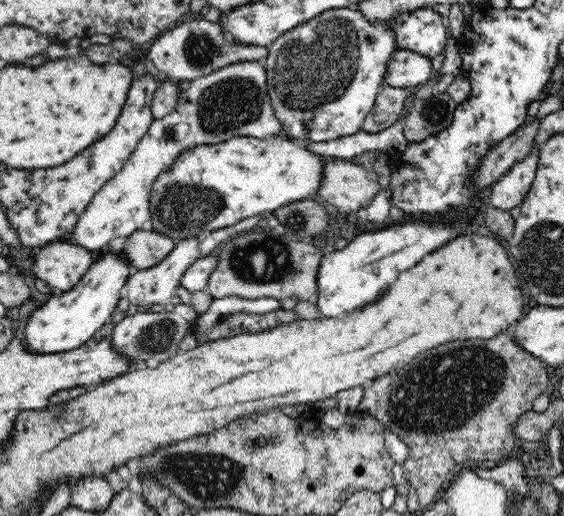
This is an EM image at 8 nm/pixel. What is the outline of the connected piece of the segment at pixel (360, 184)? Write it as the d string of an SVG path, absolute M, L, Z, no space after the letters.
M325 158L321 170L317 196L344 213L365 209L381 190L375 170L361 167L357 162Z

